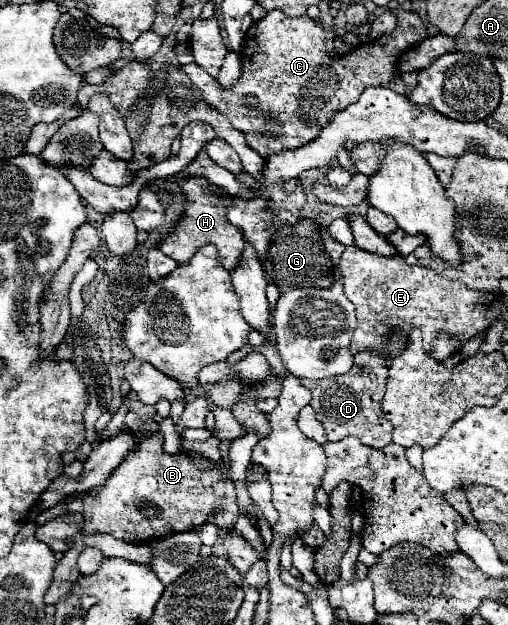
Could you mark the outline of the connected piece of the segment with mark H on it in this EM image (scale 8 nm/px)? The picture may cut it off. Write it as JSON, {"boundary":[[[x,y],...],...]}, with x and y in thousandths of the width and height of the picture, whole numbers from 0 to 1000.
{"boundary":[[[374,280],[362,286],[346,286],[346,293],[354,296],[354,306],[366,315],[366,331],[358,338],[354,357],[346,357],[346,363],[311,386],[311,398],[319,405],[327,405],[331,411],[339,411],[343,418],[366,421],[366,418],[374,418],[374,411],[382,411],[386,398],[394,398],[406,389],[421,389],[433,405],[433,421],[453,434],[472,418],[480,376],[476,376],[476,366],[469,366],[445,354],[445,338],[453,334],[449,312],[429,306],[429,299],[406,283]]]}

